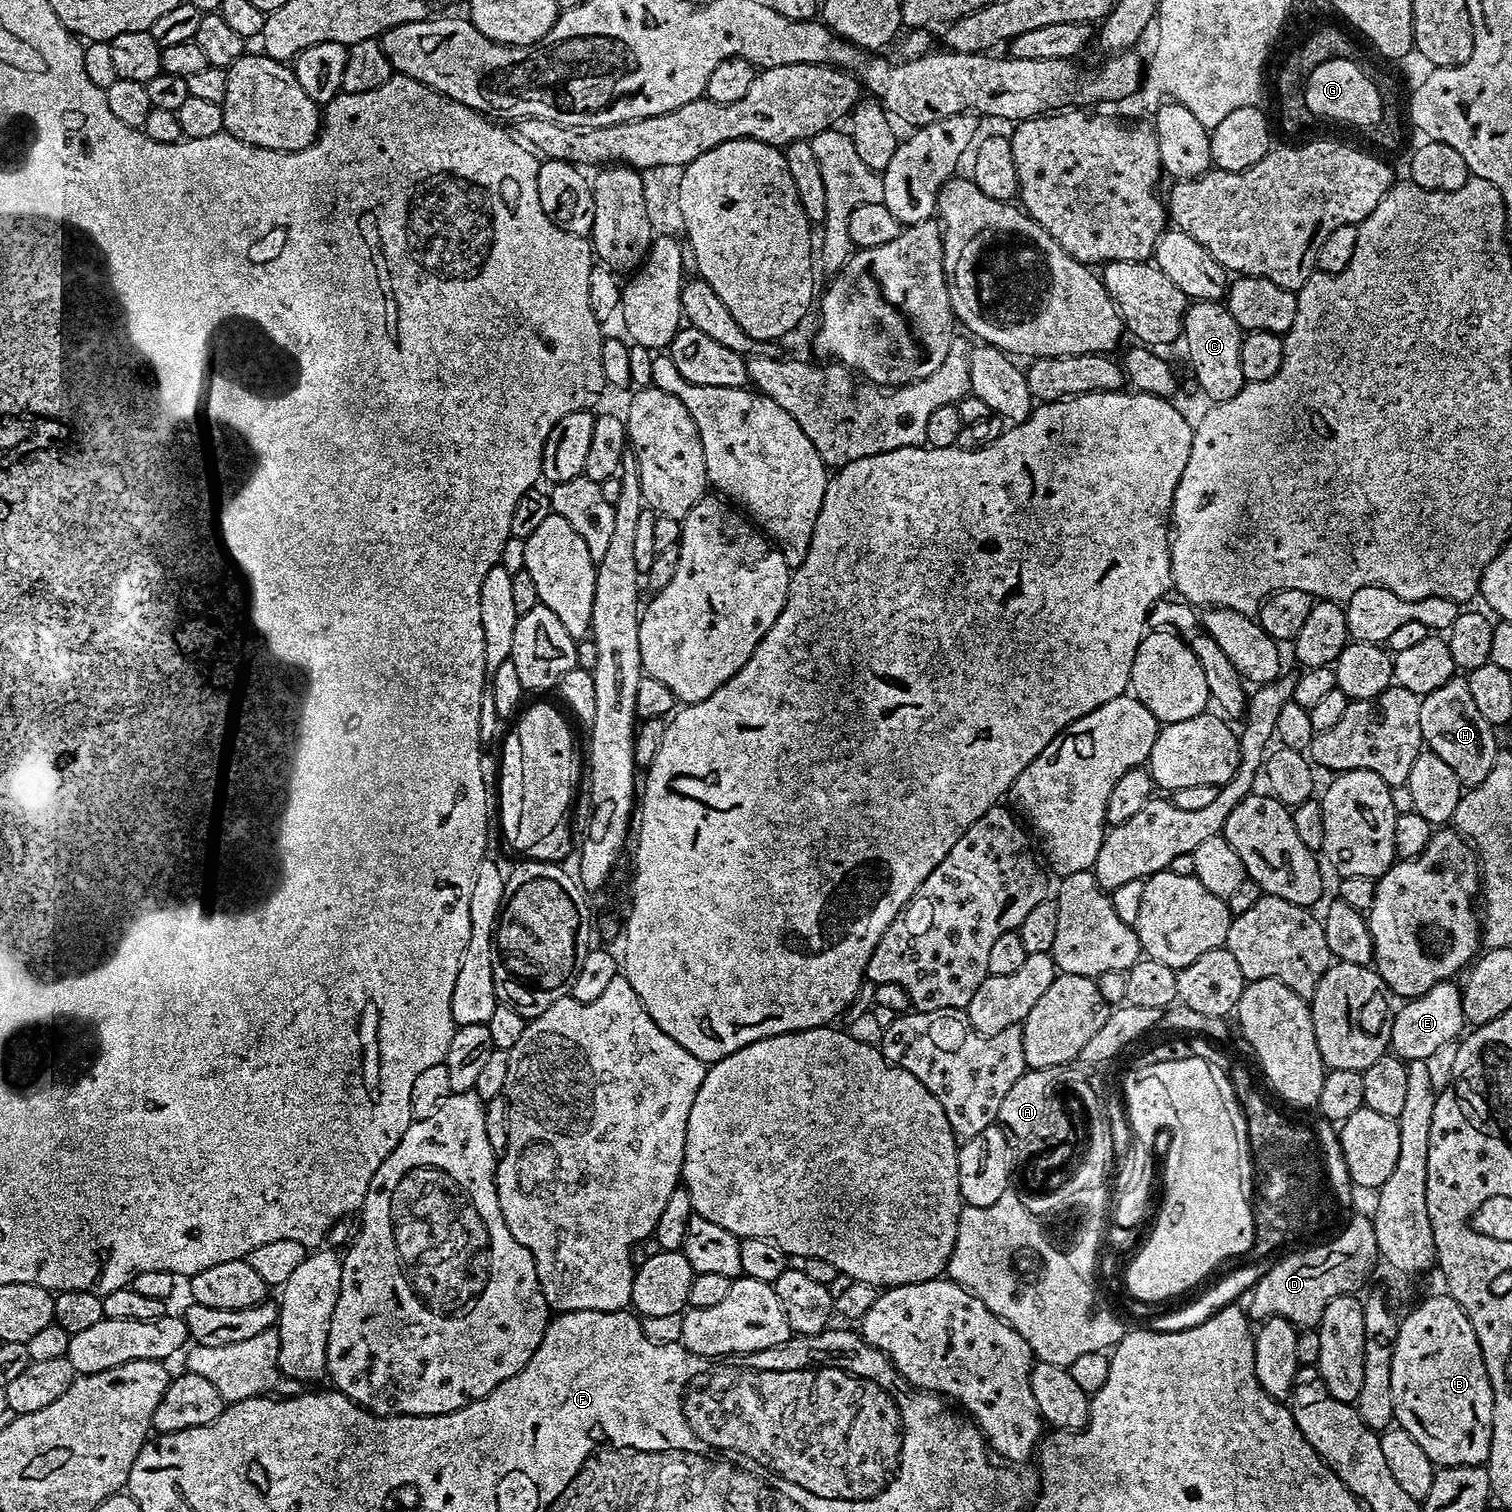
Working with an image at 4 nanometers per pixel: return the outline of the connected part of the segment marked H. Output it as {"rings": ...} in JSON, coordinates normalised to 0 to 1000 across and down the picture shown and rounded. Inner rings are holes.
{"rings":[[[970,449],[958,450],[951,454],[951,456],[940,462],[939,489],[943,493],[944,497],[954,501],[954,504],[956,504],[956,507],[959,507],[959,509],[962,509],[966,517],[978,517],[984,511],[985,501],[990,494],[989,487],[987,484],[989,484],[988,479],[980,475],[978,467],[975,467],[975,462],[972,462]]]}

